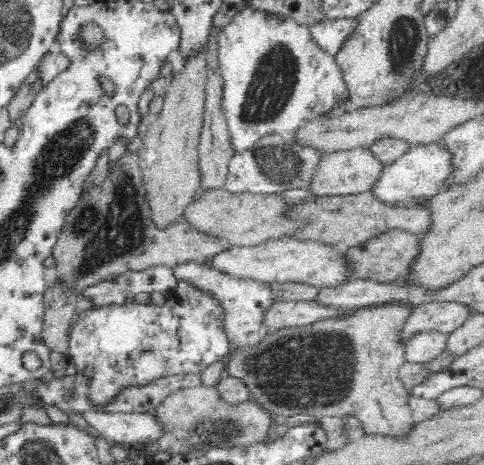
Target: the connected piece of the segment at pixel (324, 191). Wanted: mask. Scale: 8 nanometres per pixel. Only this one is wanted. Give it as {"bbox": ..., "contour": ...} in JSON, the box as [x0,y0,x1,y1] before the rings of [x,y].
{"bbox":[309,147,387,197],"contour":[[[359,147],[350,151],[331,152],[321,161],[316,184],[309,190],[320,197],[326,195],[350,196],[374,191],[380,178],[384,176],[386,166],[387,164],[380,160],[370,148]]]}

